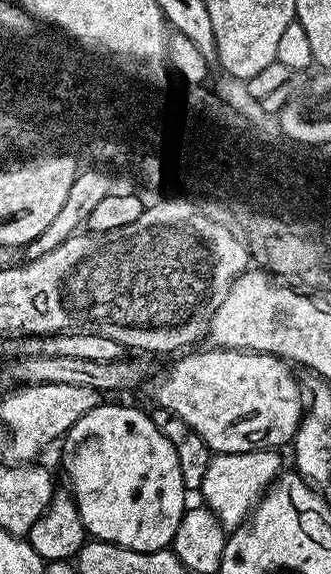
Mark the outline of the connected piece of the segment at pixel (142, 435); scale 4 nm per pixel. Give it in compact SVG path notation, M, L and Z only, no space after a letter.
M97 404L71 426L60 447L74 511L93 539L137 552L160 552L173 545L176 526L180 526L180 518L188 507L188 493L184 478L180 478L180 462L176 462L172 442L156 430L145 411L126 404Z

